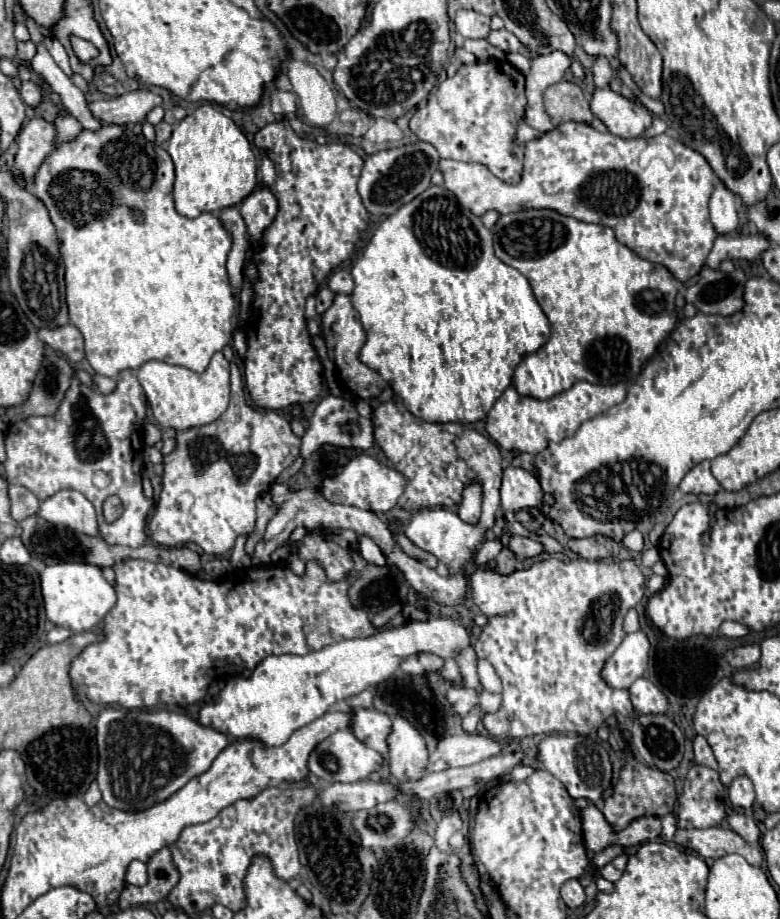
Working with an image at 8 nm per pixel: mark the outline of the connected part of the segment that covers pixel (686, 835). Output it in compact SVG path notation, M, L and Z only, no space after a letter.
M713 826L705 830L677 830L673 842L683 848L695 850L703 858L713 858L713 860L727 856L731 852L741 854L751 866L759 866L763 860L759 848L749 846L739 834L721 826Z

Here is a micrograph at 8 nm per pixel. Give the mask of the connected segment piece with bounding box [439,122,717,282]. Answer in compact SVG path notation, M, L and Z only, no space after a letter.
M565 122L543 136L525 144L523 172L517 184L495 178L487 166L441 160L439 170L445 176L445 188L451 190L463 206L475 216L489 210L511 214L519 210L549 208L581 222L611 226L619 242L641 258L663 264L679 280L687 282L705 264L705 258L717 238L709 222L707 202L715 188L715 174L707 160L663 134L663 142L671 148L675 164L665 176L653 178L653 172L639 168L639 154L647 146L645 138L619 138L601 134L589 124Z

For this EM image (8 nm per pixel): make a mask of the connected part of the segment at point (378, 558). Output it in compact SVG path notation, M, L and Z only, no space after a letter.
M361 536L361 540L359 540L359 552L361 552L361 556L363 556L367 562L371 562L371 564L383 566L383 564L387 562L385 556L383 556L383 552L379 550L379 546L377 546L371 538L367 538L367 536Z

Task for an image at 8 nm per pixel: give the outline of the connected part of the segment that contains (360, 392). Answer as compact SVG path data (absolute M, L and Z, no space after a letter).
M335 294L335 300L333 300L331 308L323 314L321 328L323 328L323 338L325 338L325 344L327 344L327 350L331 352L333 362L335 362L335 366L339 370L339 376L345 382L345 386L359 398L367 398L367 400L377 398L388 383L377 372L373 372L371 368L367 368L359 360L359 350L365 344L365 330L359 322L359 312L351 304L351 296Z

